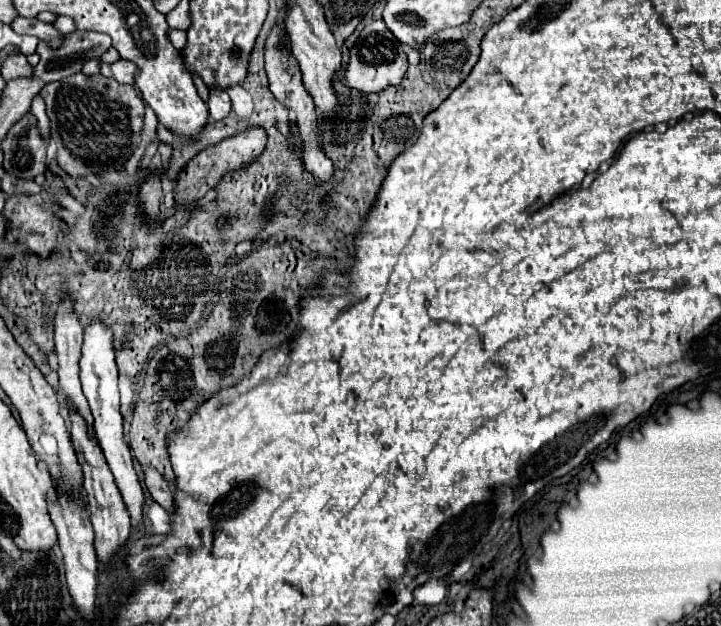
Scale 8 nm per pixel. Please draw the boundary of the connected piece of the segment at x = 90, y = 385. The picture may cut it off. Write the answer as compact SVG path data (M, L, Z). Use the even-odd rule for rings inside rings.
M92 321L84 327L84 345L82 345L82 359L80 359L80 381L82 391L90 403L92 415L94 415L94 429L100 441L100 447L104 451L104 457L110 465L110 471L116 479L116 485L122 493L122 499L126 503L126 509L130 513L130 519L136 527L144 527L144 505L146 495L138 481L138 475L134 471L130 447L124 443L122 435L122 415L120 415L120 395L118 395L118 367L114 361L114 349L112 349L112 331L102 325L100 321Z

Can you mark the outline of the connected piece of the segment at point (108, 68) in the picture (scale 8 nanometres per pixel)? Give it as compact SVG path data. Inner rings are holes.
M118 59L116 63L102 63L102 75L104 77L112 77L118 83L128 83L134 85L136 73L138 73L138 65L134 65L132 61L126 59Z

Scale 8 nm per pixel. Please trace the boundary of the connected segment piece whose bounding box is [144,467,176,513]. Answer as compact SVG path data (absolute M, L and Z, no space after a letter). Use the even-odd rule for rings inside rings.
M152 467L144 469L144 481L146 481L146 487L148 487L152 499L156 503L160 503L168 513L174 513L176 505L174 505L174 497L172 497L168 481L156 469L152 469Z

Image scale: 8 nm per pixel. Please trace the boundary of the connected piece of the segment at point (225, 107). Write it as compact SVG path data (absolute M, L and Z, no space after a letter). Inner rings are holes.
M210 89L210 99L208 99L208 109L210 109L210 123L222 121L228 117L230 109L232 109L232 101L228 97L228 93L218 93L214 89Z

